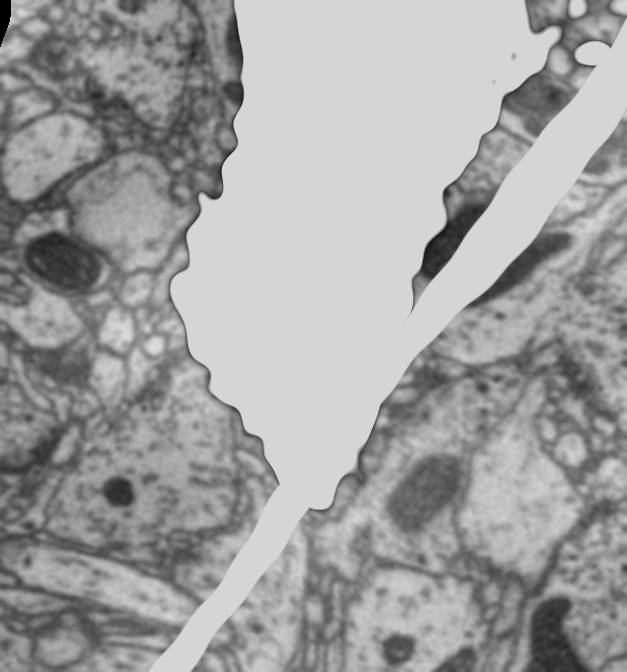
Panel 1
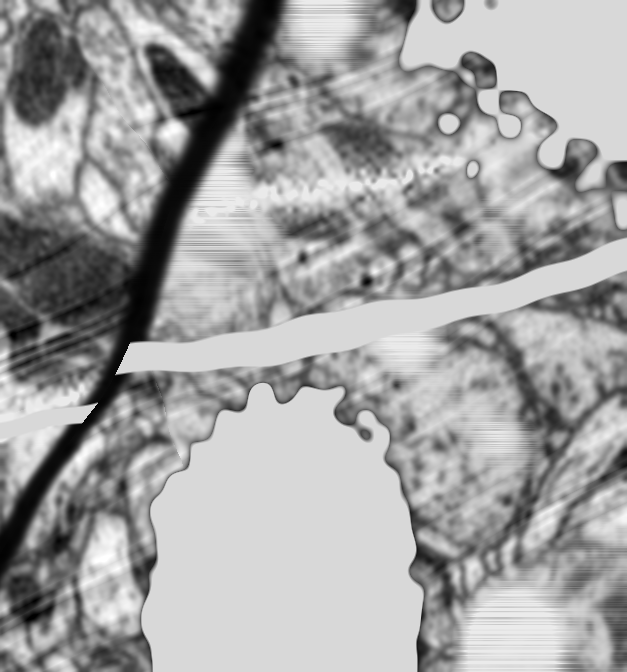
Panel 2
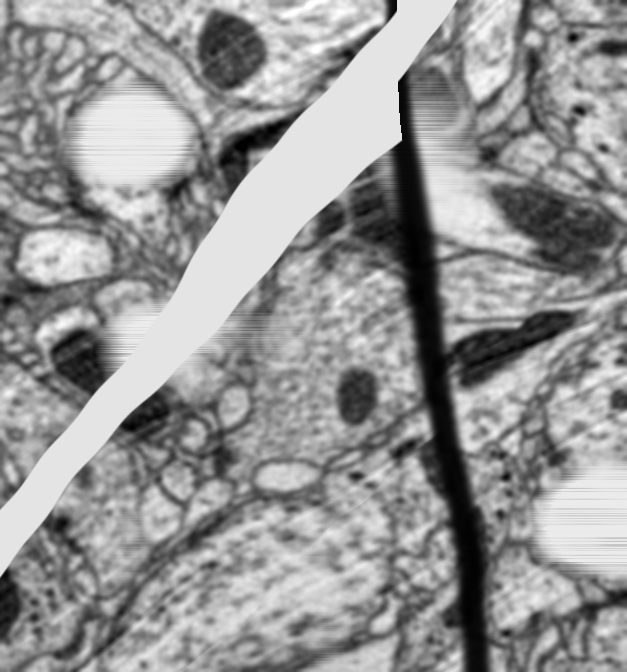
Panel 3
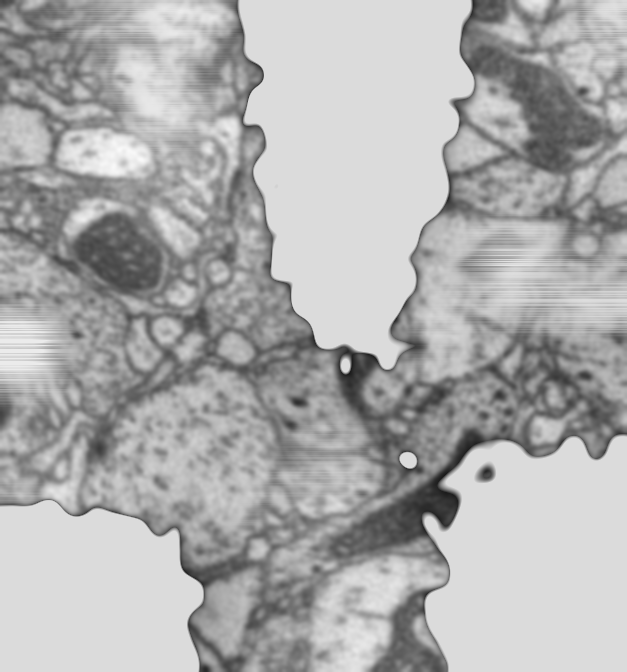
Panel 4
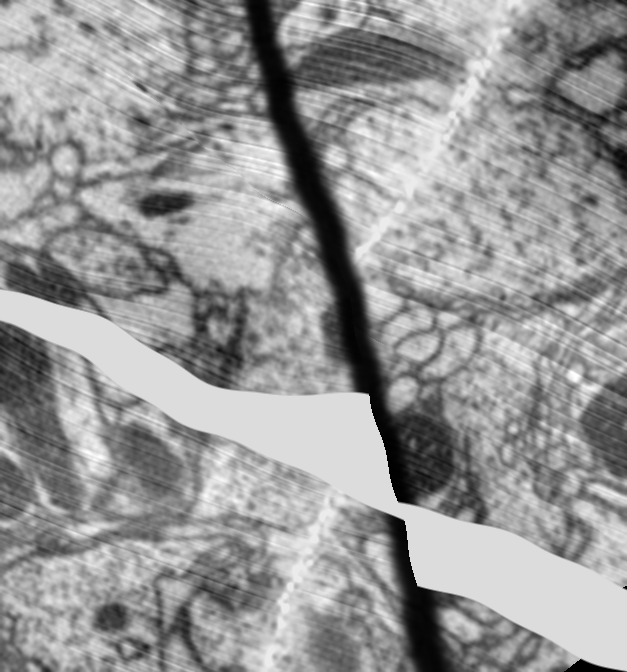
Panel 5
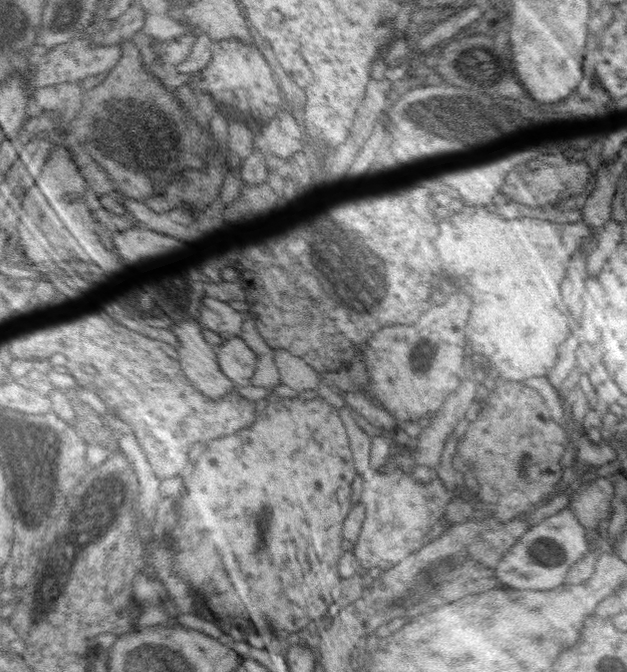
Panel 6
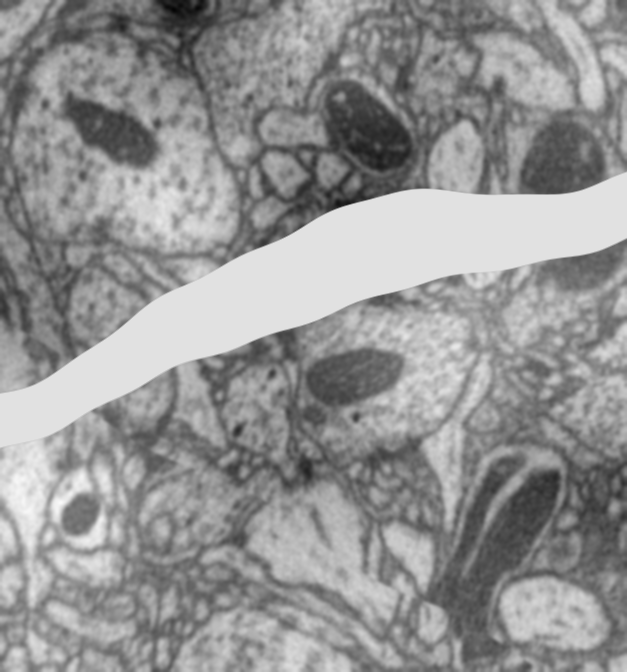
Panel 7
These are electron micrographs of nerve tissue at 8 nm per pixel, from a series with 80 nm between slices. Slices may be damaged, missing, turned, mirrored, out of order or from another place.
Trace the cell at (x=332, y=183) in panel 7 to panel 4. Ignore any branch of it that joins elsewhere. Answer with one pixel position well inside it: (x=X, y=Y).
(x=179, y=293)

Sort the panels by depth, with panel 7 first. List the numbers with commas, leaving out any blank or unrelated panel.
7, 6, 5, 4, 3, 2, 1

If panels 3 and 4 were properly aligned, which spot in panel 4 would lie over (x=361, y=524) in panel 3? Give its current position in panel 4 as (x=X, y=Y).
(x=237, y=422)

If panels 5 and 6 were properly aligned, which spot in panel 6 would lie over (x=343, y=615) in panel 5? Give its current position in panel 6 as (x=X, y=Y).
(x=138, y=164)

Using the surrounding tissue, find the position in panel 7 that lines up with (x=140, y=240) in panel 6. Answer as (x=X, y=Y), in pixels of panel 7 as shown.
(x=484, y=130)

